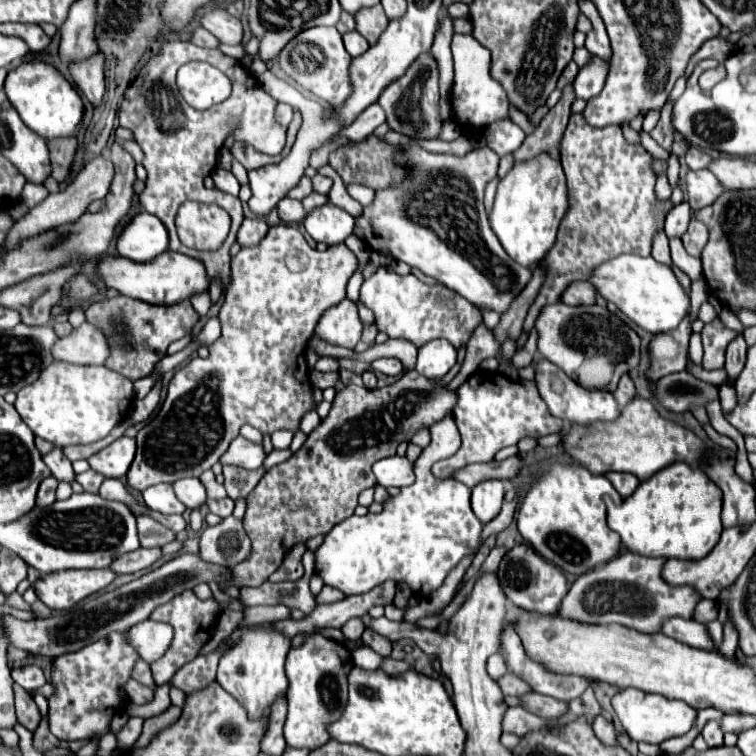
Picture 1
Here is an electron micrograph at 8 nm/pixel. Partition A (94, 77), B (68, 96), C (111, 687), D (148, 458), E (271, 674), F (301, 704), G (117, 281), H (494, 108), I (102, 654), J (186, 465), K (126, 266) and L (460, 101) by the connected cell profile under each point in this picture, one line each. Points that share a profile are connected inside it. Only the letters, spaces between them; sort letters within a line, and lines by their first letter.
A
B
C I
D J
E
F
G K
H L

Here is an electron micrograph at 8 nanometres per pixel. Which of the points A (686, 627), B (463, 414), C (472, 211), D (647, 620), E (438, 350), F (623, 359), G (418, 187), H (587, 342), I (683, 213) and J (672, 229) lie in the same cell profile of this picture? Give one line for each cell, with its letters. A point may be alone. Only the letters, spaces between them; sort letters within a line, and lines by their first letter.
A
B
C G
D
E
F H
I J

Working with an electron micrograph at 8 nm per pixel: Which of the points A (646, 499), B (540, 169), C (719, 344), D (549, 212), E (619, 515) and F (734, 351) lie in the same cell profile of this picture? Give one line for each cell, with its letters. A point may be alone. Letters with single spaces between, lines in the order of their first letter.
A E
B D
C
F

